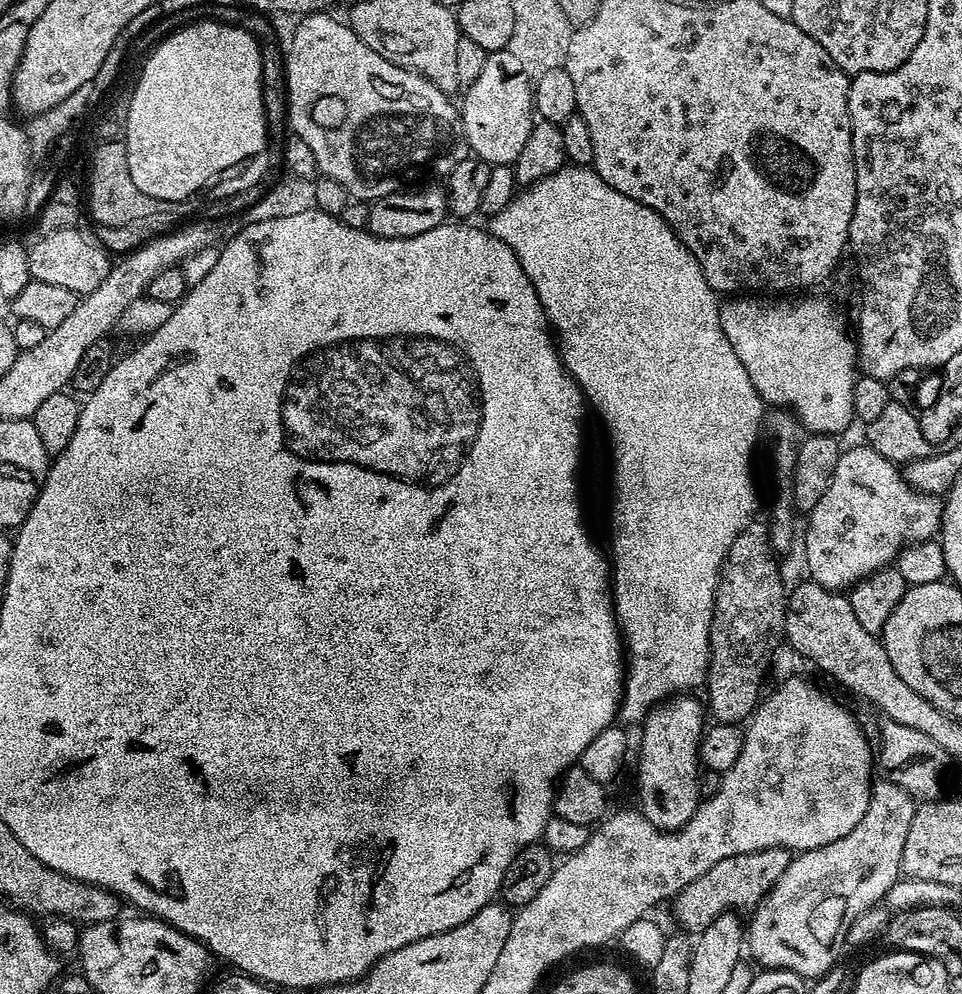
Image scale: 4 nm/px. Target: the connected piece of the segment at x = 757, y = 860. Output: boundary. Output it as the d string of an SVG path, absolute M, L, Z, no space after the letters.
M764 848L760 852L722 858L722 862L710 866L710 870L706 870L700 880L690 882L690 886L683 888L671 901L672 912L676 915L677 922L684 927L681 929L688 934L699 934L723 912L741 910L740 908L755 909L778 882L778 878L782 878L792 858L793 853L787 848Z

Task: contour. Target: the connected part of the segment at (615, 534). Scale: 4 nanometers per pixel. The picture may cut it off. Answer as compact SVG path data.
M565 166L559 168L554 174L550 174L546 178L539 180L537 184L527 185L523 190L517 191L515 198L510 202L510 206L506 206L506 210L502 210L497 216L491 217L486 224L487 231L496 236L502 242L506 242L506 246L510 246L514 250L514 254L518 258L518 262L522 266L522 270L530 278L530 282L534 286L534 290L538 294L538 298L542 302L544 312L548 315L548 322L551 331L554 333L555 343L558 345L560 360L564 364L564 368L568 371L568 375L572 377L574 383L578 385L581 392L584 393L584 399L594 411L600 415L599 423L603 428L610 432L610 439L613 443L613 458L610 465L611 471L616 471L616 484L614 480L614 495L610 500L610 519L612 521L612 555L614 561L614 575L612 576L612 607L616 610L616 622L620 626L620 635L626 645L626 675L624 678L624 698L618 713L619 719L625 725L639 725L644 717L652 711L653 707L665 698L671 697L673 694L688 694L705 683L706 673L708 670L708 631L712 625L712 611L716 605L716 581L720 578L720 567L724 564L724 556L730 550L730 546L734 542L734 538L738 538L738 534L748 527L752 516L756 512L756 484L752 481L752 451L756 448L756 439L759 441L762 436L762 425L766 415L766 405L761 400L758 390L754 390L754 386L750 382L750 374L746 374L746 366L742 366L742 362L738 362L738 354L734 354L734 350L730 346L730 342L726 338L726 334L720 325L720 306L721 301L718 299L718 293L706 282L706 278L702 274L702 266L694 258L694 254L690 254L690 250L680 241L674 234L671 226L665 222L654 210L650 210L646 206L642 206L642 202L634 202L634 198L626 198L626 194L622 194L618 190L614 190L608 185L595 168L591 166Z

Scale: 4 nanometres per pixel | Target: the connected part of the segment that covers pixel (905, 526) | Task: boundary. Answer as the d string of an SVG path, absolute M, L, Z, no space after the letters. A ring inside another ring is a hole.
M833 476L828 485L832 492L818 498L818 506L806 516L808 529L802 532L809 577L823 588L851 589L857 581L891 565L905 545L931 541L940 531L944 505L939 496L924 496L912 489L908 492L908 516L904 516L904 504L896 500L896 520L888 516L888 520L876 520L876 528L872 528L868 524L868 496L860 496L856 476ZM852 500L864 500L864 520L852 520L852 512L844 512L844 508L852 508Z

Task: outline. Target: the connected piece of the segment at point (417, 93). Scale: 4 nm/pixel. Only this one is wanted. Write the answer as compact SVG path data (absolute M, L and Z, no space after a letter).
M327 11L322 12L313 12L311 14L305 15L303 17L304 20L300 25L296 28L296 33L292 36L292 45L287 45L286 48L286 71L288 73L288 124L290 125L291 131L292 128L294 131L295 139L301 140L302 142L306 142L306 146L310 146L311 152L314 154L314 158L318 158L318 166L320 167L319 175L320 176L329 176L330 178L334 178L334 182L338 182L343 186L343 188L348 191L349 197L352 200L362 200L365 202L371 202L373 200L381 200L384 196L389 196L390 194L394 194L395 192L405 191L409 186L415 185L417 182L415 180L420 180L423 176L432 176L437 172L440 175L440 178L447 178L450 174L450 170L454 170L454 166L458 166L458 162L462 162L463 160L469 159L470 149L468 143L466 142L466 134L464 133L464 127L462 126L462 118L460 117L460 109L454 103L452 105L453 97L441 90L438 86L434 86L434 82L430 82L423 76L422 74L418 74L417 72L412 72L408 68L403 68L402 66L398 66L394 62L390 62L386 58L382 58L382 54L378 54L374 50L370 50L370 46L366 46L366 42L362 42L358 38L358 34L351 26L349 26L343 19L335 20L334 17L328 16Z

